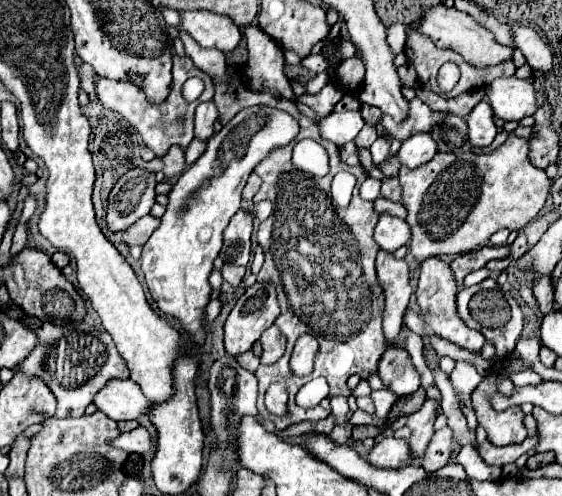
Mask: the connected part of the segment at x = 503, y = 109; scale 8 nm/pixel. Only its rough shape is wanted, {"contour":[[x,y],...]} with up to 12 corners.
{"contour":[[497,78],[485,86],[493,114],[505,122],[535,114],[529,80]]}

